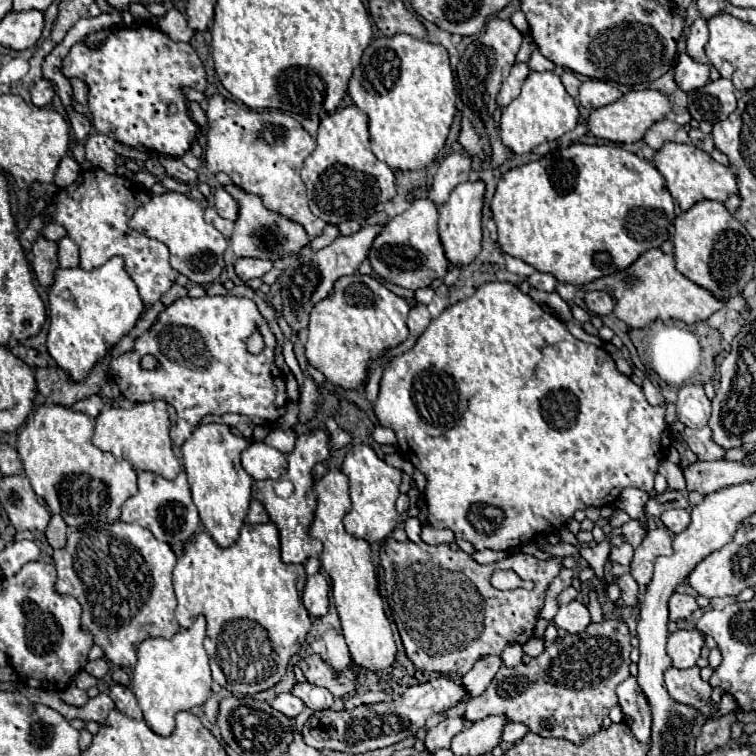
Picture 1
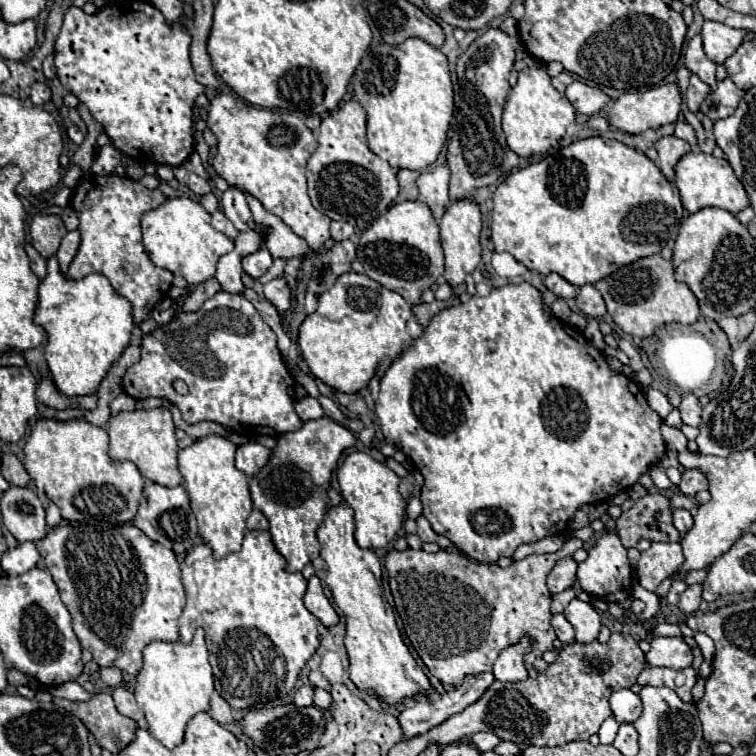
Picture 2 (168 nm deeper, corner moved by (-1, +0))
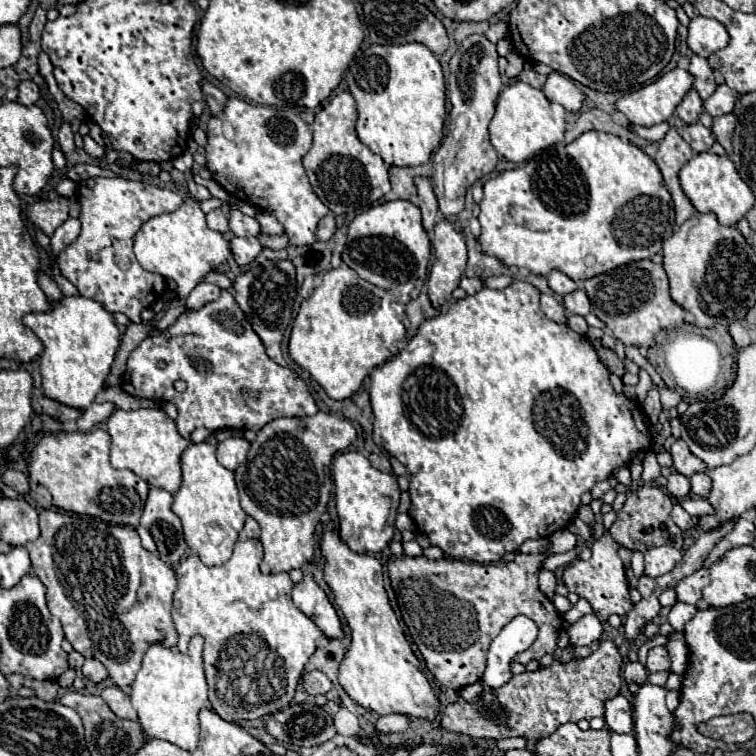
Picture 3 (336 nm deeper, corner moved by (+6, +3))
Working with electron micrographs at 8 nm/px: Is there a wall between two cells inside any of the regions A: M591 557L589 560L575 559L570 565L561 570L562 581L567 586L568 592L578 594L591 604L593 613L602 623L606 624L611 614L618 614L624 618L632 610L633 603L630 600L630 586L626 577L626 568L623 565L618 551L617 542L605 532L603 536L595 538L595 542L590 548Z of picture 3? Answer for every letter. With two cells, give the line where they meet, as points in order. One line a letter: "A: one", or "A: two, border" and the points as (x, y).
A: one

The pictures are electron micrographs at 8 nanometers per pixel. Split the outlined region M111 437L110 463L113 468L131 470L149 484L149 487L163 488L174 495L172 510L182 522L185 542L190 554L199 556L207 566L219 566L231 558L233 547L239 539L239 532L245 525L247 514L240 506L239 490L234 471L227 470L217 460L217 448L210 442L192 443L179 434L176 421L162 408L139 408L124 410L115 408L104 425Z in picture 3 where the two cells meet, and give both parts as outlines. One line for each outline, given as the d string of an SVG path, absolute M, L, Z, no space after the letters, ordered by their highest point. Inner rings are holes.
M160 406L138 410L116 407L104 427L111 437L110 463L113 468L131 470L149 487L163 488L175 495L182 481L181 454L192 444L179 434L176 421Z
M210 442L192 443L181 454L181 487L174 495L172 510L182 522L185 542L190 554L199 556L207 566L219 566L231 558L233 547L239 539L239 532L245 525L247 514L240 506L239 490L234 471L227 470L217 460L217 448Z

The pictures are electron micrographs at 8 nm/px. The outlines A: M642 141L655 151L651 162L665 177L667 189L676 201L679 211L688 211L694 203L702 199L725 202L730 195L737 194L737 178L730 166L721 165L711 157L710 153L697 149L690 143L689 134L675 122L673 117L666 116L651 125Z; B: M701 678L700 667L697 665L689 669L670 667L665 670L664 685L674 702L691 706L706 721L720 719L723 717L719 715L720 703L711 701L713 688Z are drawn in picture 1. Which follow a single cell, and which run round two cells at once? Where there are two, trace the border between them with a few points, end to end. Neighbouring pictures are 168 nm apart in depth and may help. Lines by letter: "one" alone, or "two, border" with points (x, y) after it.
A: two, border (689, 142), (667, 140), (655, 151)
B: one

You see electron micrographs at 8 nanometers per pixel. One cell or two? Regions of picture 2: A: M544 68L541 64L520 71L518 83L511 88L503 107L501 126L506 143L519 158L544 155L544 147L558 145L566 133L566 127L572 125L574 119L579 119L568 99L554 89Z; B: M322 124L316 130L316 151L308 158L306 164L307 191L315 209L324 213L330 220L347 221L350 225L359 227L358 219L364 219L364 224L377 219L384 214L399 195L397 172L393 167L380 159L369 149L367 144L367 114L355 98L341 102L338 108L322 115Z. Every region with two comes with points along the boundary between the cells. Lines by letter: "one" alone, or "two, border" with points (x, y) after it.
A: one
B: one

